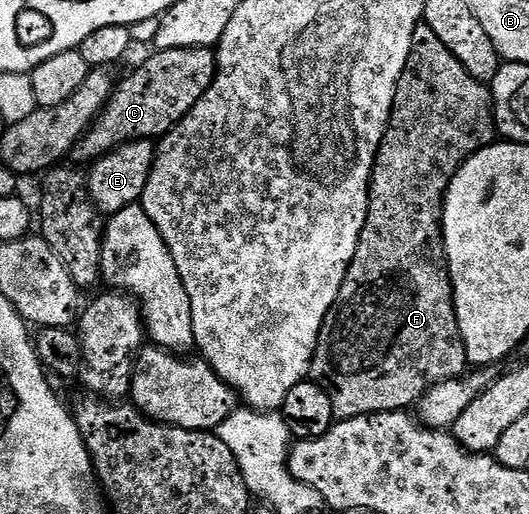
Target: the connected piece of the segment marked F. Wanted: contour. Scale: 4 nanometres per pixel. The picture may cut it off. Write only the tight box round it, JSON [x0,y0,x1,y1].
[309,22,495,420]

